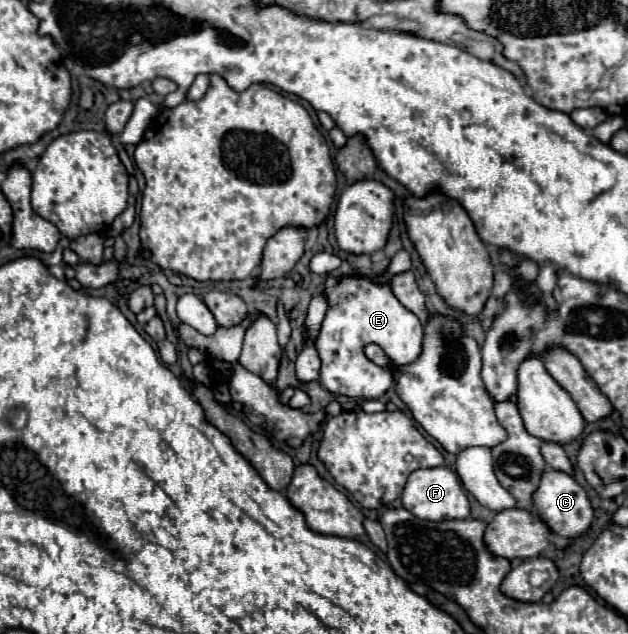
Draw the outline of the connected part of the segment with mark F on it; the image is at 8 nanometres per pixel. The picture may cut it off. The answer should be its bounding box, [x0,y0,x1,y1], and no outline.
[401,466,469,520]

